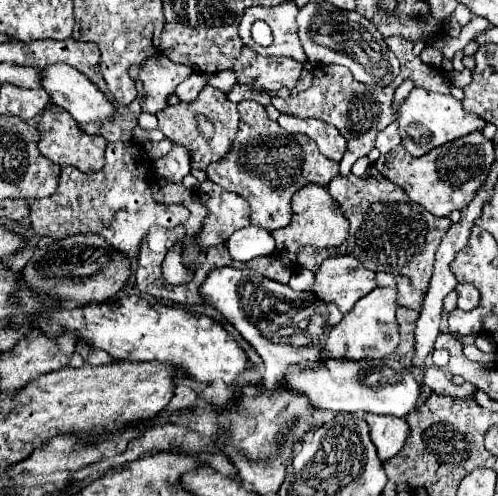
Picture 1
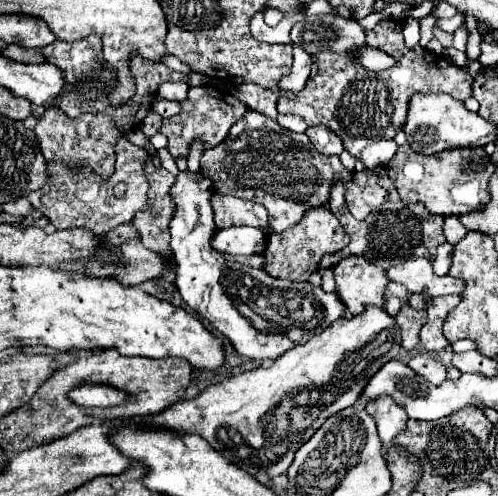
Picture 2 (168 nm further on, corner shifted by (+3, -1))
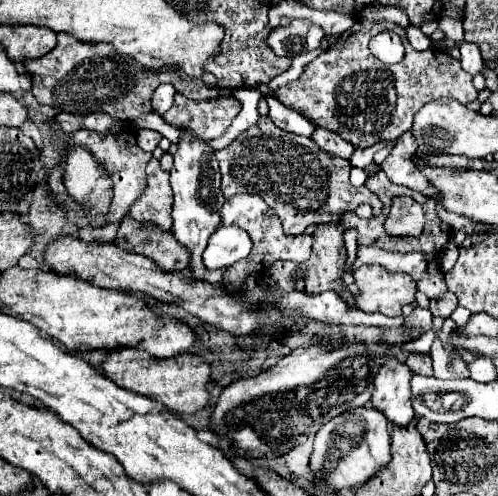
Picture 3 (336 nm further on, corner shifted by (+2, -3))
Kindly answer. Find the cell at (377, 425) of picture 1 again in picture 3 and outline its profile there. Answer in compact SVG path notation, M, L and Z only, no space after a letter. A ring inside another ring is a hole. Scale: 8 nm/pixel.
M387 360L383 364L383 370L379 370L379 378L375 378L371 404L395 426L405 426L415 418L415 412L411 408L409 382L411 370L397 360Z

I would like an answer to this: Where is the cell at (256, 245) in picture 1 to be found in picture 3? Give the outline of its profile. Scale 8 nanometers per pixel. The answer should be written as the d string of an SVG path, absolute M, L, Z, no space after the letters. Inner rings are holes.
M219 226L219 230L209 238L209 244L203 254L207 268L231 266L251 254L253 242L249 234L239 226Z

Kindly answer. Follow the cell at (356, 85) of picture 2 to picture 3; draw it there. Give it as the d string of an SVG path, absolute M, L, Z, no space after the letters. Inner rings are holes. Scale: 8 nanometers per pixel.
M361 22L343 32L341 40L309 62L299 80L275 90L277 98L303 114L313 126L337 132L355 148L369 148L379 142L397 142L411 130L417 110L441 96L459 100L461 104L477 102L477 90L471 74L461 68L461 62L441 50L417 52L407 44L405 30L391 22ZM379 32L395 32L405 46L405 58L397 66L387 66L369 50L369 40ZM437 52L437 56L435 56Z

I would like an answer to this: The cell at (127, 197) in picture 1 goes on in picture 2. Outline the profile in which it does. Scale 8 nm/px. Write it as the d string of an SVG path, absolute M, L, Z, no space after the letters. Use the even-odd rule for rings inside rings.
M124 136L116 142L116 172L108 178L102 178L94 172L84 172L82 168L70 168L64 160L46 162L50 182L42 186L42 190L34 190L28 194L32 206L42 212L56 230L64 228L86 228L98 234L106 234L112 228L130 222L138 210L146 208L146 190L148 180L144 176L144 162L148 160L148 152L130 144ZM118 182L126 184L124 196L114 196L114 186Z

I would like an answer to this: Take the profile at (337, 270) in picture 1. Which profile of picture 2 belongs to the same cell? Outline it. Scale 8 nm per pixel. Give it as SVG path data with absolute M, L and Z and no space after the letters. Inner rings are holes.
M352 256L352 258L342 260L340 264L334 266L334 278L336 278L336 292L340 294L342 302L352 314L362 314L368 304L384 306L384 292L390 280L384 276L384 270L380 266L370 264L366 258Z

